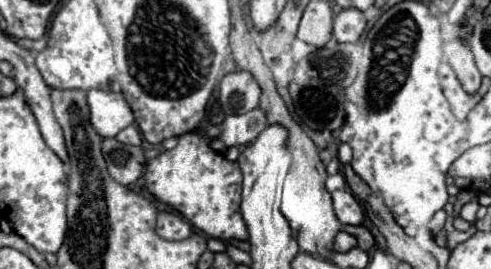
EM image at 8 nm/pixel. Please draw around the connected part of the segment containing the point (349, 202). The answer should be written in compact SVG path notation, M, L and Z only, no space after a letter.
M335 190L333 192L333 208L341 224L359 226L363 222L363 210L357 198L347 190Z

